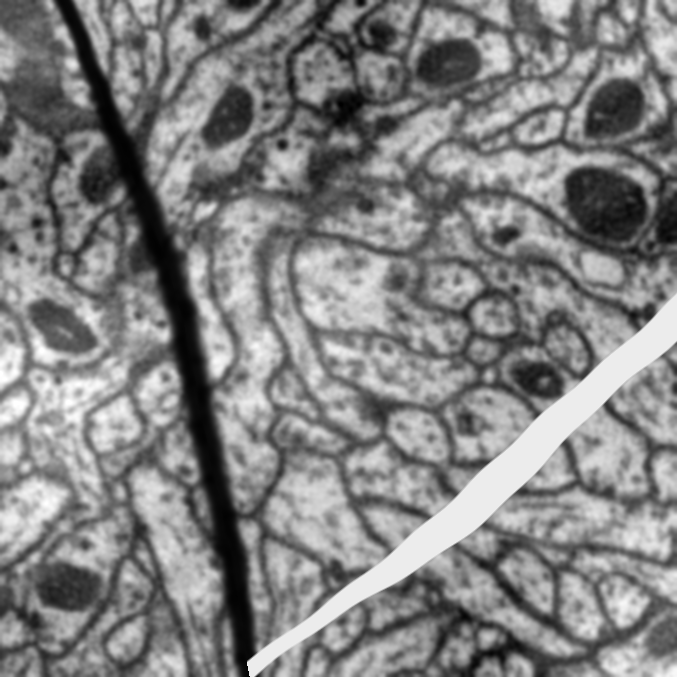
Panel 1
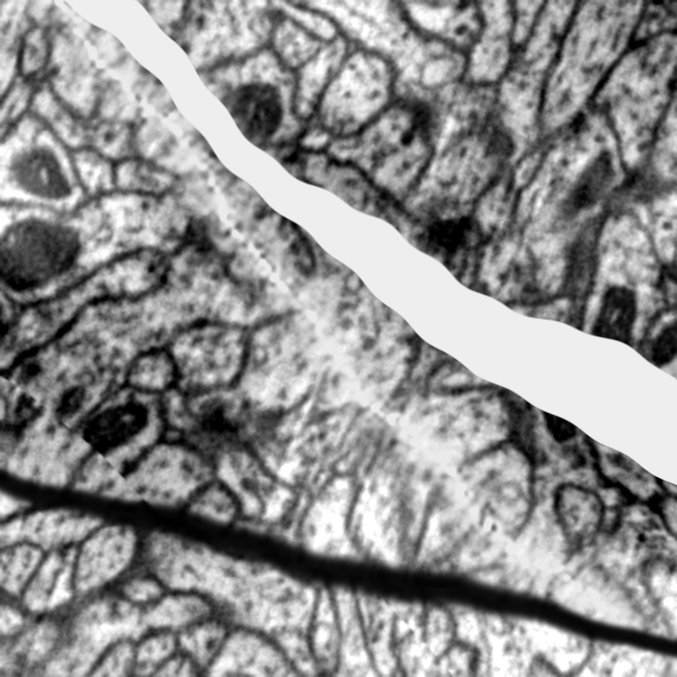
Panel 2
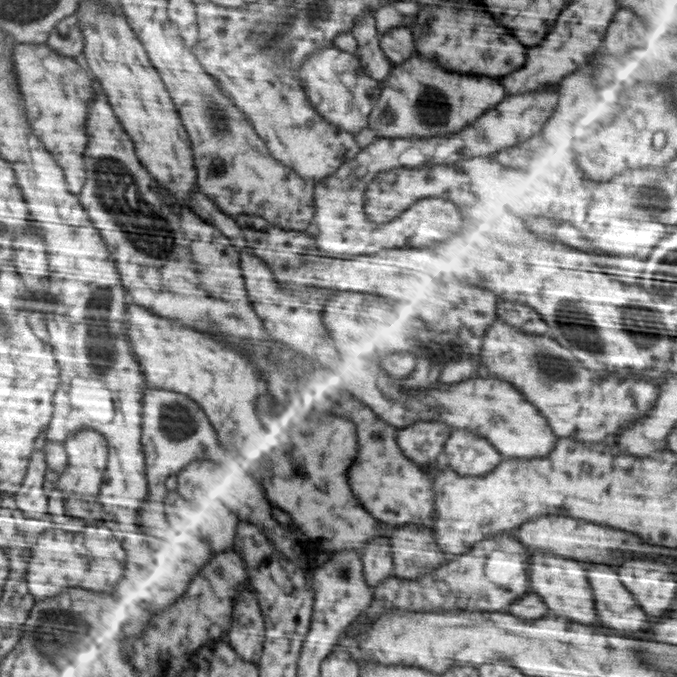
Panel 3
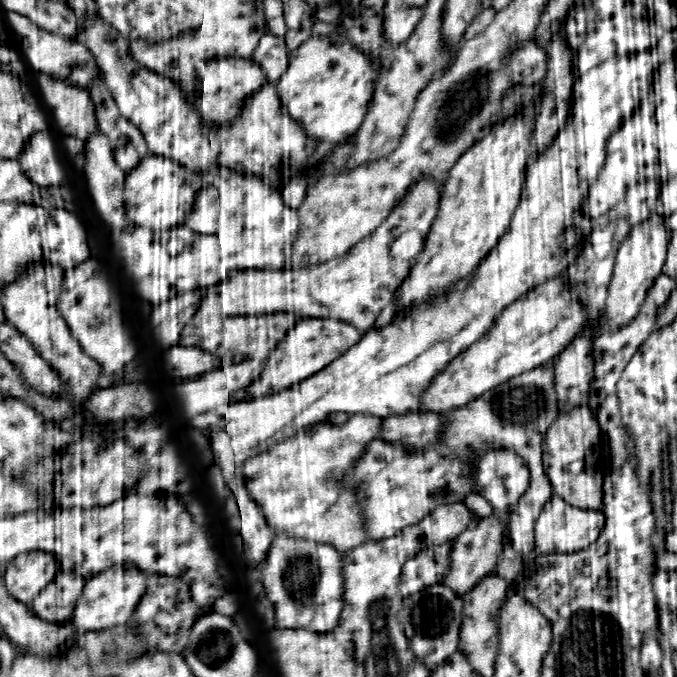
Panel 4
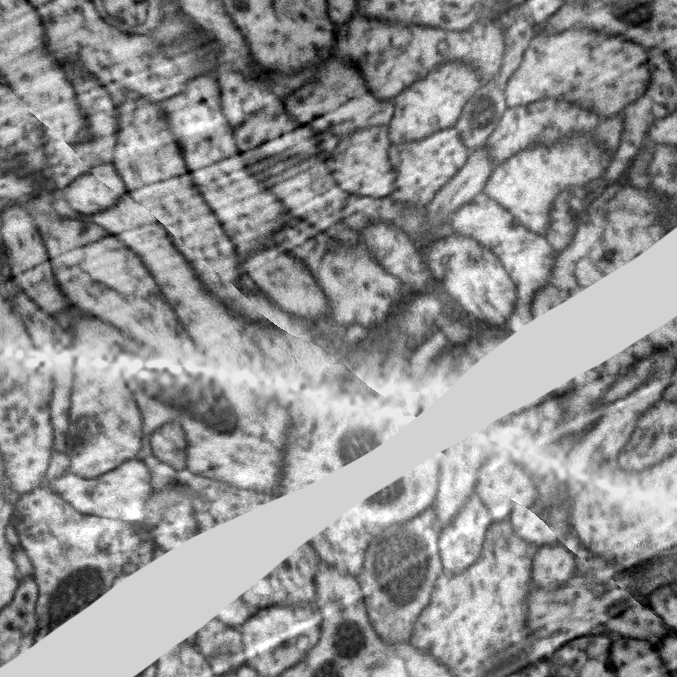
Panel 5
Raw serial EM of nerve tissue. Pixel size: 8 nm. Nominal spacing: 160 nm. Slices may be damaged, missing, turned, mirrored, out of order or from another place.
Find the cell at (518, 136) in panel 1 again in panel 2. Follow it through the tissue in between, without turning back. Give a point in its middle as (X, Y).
(97, 176)

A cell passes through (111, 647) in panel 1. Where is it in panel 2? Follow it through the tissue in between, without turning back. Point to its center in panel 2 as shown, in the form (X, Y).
(509, 632)

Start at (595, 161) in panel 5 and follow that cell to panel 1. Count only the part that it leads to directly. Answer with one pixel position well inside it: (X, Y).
(625, 102)

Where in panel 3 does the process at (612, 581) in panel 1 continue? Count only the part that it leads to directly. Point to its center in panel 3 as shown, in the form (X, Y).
(654, 587)

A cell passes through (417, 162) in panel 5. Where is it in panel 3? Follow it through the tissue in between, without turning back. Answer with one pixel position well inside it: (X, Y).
(624, 218)

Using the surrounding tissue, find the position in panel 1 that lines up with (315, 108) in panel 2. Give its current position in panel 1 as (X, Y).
(364, 83)

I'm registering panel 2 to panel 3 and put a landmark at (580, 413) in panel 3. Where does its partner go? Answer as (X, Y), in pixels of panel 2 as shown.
(60, 448)

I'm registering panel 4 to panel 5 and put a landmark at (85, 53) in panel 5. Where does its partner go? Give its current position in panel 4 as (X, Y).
(547, 105)

